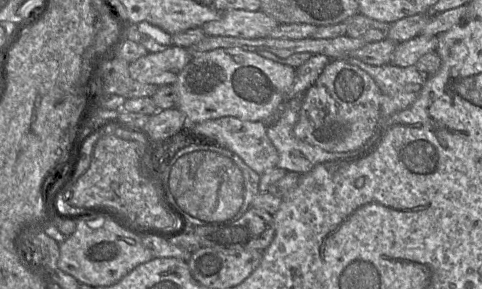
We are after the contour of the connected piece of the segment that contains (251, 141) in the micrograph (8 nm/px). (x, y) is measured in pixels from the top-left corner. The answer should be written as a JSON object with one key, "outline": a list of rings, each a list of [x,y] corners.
{"outline":[[[223,117],[191,125],[191,130],[209,137],[215,144],[237,154],[259,175],[277,167],[279,153],[268,137],[268,126],[261,121],[249,121],[237,117]]]}

